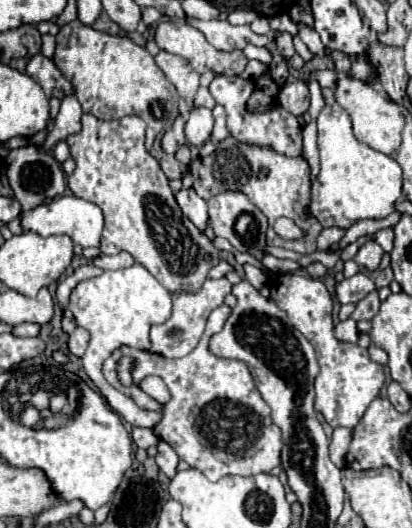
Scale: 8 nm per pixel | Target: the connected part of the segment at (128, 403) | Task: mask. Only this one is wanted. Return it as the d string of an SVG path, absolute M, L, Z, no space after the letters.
M135 263L127 269L117 271L103 271L99 277L81 281L71 291L71 313L75 315L75 321L79 327L85 327L91 335L89 347L85 355L81 357L85 373L89 379L99 387L111 409L115 409L127 423L133 427L149 427L153 429L161 421L161 411L145 411L139 409L133 399L119 393L115 387L109 387L101 367L103 361L121 345L137 347L137 349L149 349L149 329L153 323L165 323L171 315L171 293L141 265Z

